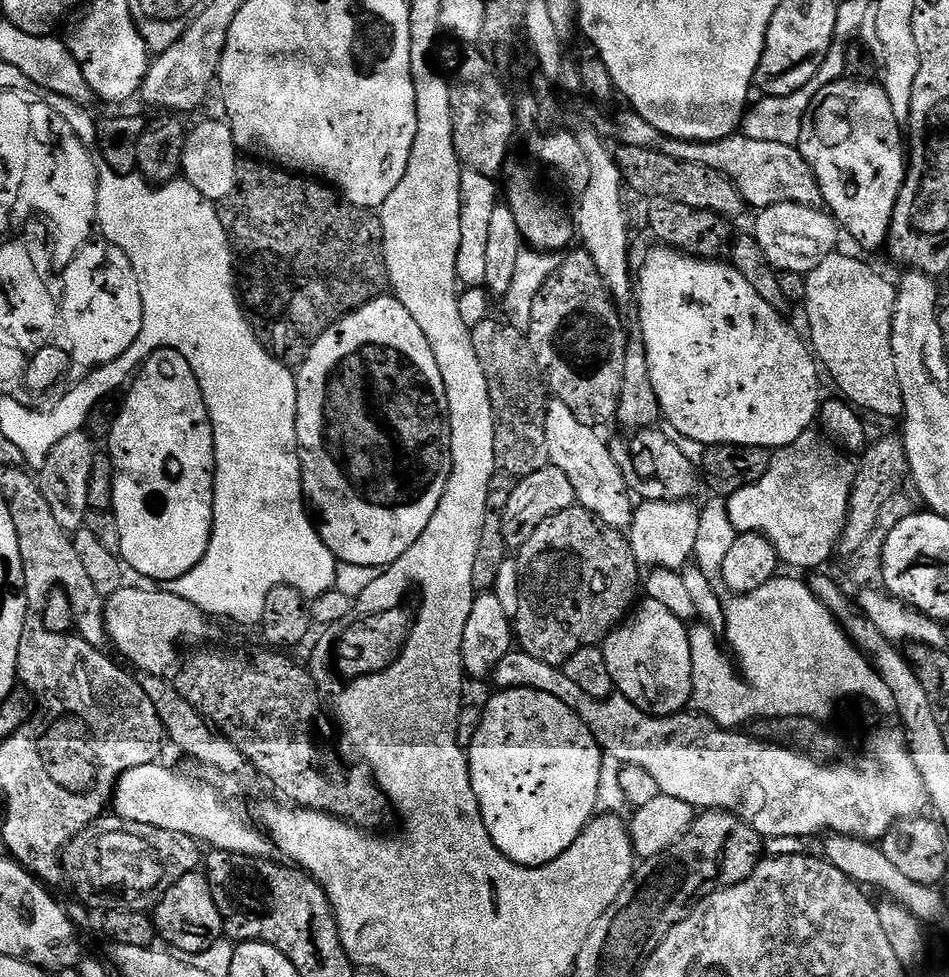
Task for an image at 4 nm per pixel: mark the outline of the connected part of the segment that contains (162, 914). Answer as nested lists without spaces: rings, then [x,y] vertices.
[[[201,871],[182,875],[177,882],[164,892],[164,897],[156,904],[152,912],[153,924],[159,939],[171,949],[186,956],[201,953],[221,939],[223,924],[213,895],[210,894],[209,882]]]

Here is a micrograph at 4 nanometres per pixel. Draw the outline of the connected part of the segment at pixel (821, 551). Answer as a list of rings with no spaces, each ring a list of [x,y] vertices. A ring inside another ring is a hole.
[[[808,429],[788,446],[777,448],[769,459],[768,469],[762,478],[747,484],[742,490],[727,497],[727,516],[735,533],[761,532],[775,546],[781,563],[796,568],[816,568],[822,565],[837,549],[840,536],[848,520],[849,494],[855,469],[849,457],[841,452],[819,431]]]

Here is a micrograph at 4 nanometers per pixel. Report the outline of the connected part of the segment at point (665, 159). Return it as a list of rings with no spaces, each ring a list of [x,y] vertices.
[[[638,146],[617,147],[614,155],[623,183],[629,189],[632,187],[643,198],[671,198],[673,202],[682,202],[682,206],[694,206],[694,210],[699,212],[710,210],[725,218],[733,218],[740,211],[745,211],[746,205],[742,194],[738,192],[738,186],[734,186],[734,182],[730,182],[726,174],[718,174],[718,170],[694,166],[694,162],[678,162],[678,158],[670,158],[670,154]]]

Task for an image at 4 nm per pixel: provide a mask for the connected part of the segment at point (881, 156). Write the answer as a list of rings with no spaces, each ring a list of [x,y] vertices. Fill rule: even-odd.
[[[841,78],[818,90],[804,115],[798,147],[814,170],[824,204],[827,211],[834,215],[837,225],[843,231],[845,228],[862,247],[883,249],[906,171],[902,124],[894,118],[894,106],[890,106],[890,98],[886,98],[883,83]]]

